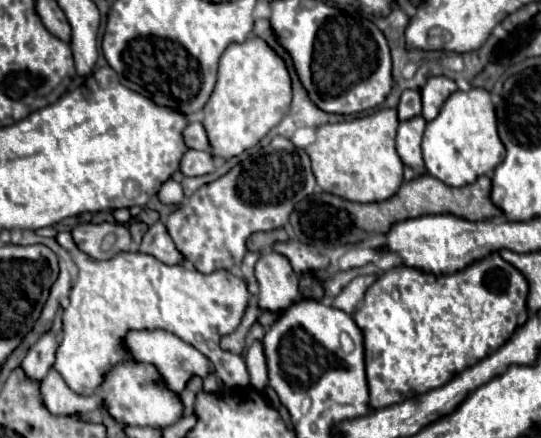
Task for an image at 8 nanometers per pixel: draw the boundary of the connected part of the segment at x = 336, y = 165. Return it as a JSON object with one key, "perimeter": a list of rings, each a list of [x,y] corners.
{"perimeter":[[[380,109],[372,115],[348,119],[316,129],[316,141],[306,147],[314,177],[326,193],[348,201],[374,203],[390,199],[402,185],[402,161],[394,147],[398,129],[396,109]]]}

